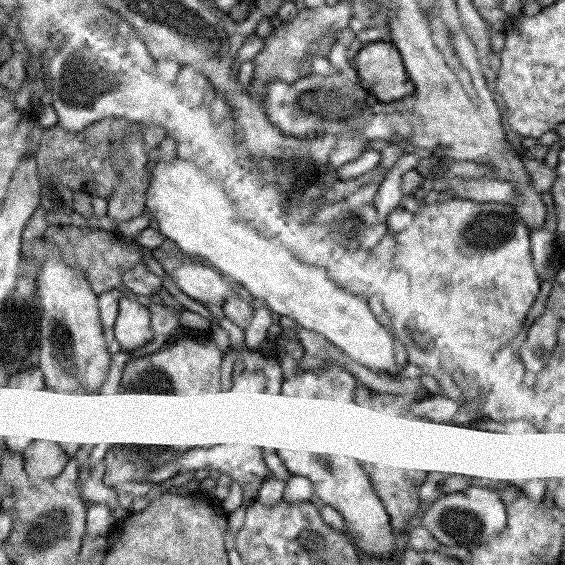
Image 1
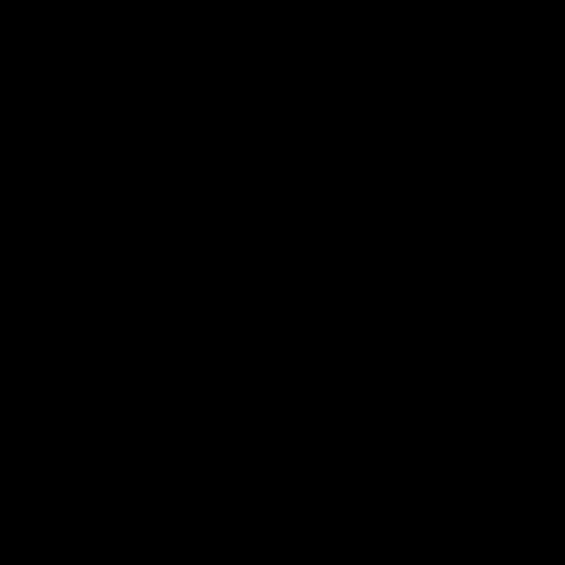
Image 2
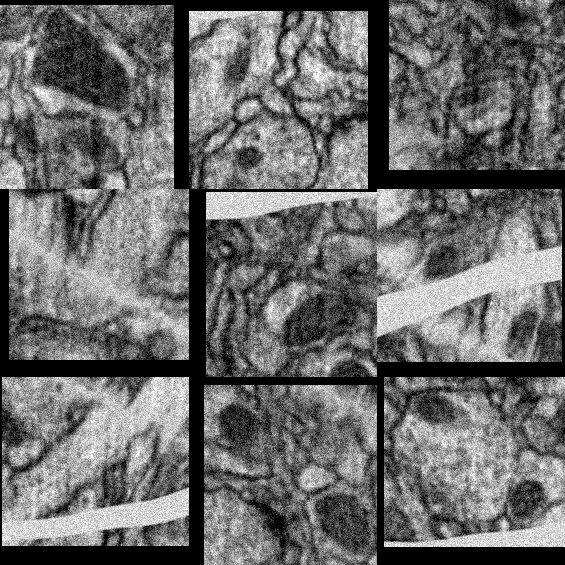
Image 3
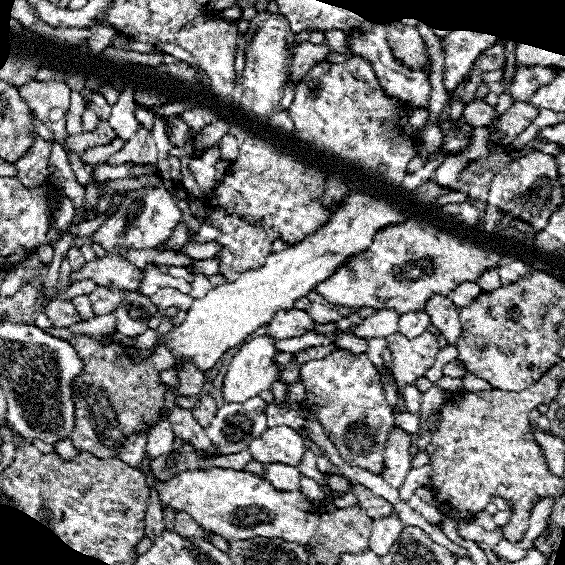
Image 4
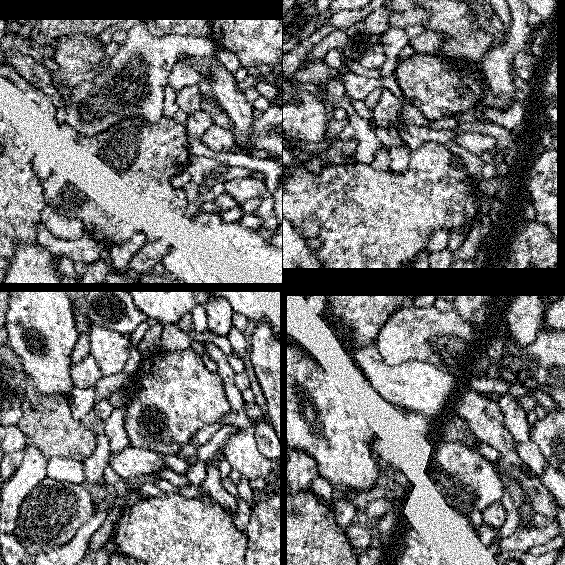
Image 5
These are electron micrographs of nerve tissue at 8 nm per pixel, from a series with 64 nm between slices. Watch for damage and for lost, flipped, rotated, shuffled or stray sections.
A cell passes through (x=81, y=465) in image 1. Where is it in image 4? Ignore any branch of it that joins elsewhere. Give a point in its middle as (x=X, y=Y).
(x=340, y=485)

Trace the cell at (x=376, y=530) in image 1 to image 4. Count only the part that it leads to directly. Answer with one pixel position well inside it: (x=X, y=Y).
(x=405, y=269)

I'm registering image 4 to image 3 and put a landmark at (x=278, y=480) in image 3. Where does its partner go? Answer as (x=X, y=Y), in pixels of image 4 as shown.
(x=401, y=496)

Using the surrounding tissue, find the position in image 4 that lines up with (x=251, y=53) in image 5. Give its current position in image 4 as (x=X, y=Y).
(x=35, y=234)

